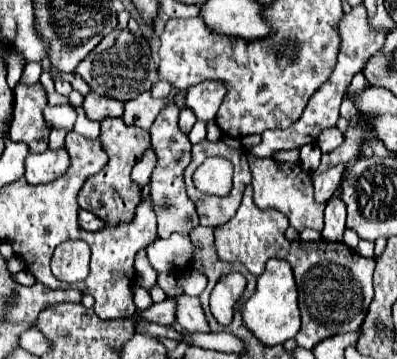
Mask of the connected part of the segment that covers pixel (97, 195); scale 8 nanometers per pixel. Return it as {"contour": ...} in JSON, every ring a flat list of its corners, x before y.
{"contour":[[108,119,108,121,102,121,100,139,102,139,104,149,108,151,110,161,100,173,88,177,88,181,78,193,78,205,82,209,90,207,90,211,96,217,100,217,106,225,128,223,134,219,134,211,138,203,142,201,142,189,132,181,130,171,136,165,136,161,142,159,142,153,146,151,150,143,150,133,140,127,128,127,122,119]]}

